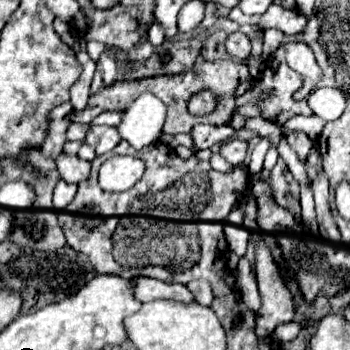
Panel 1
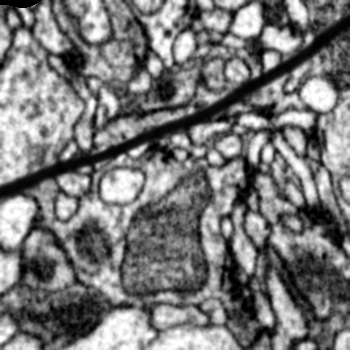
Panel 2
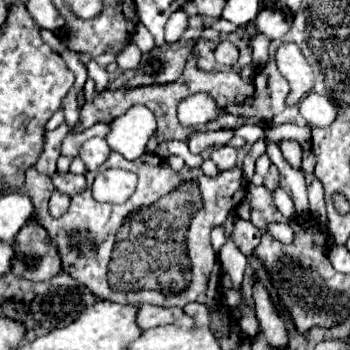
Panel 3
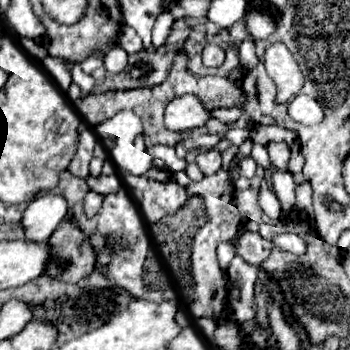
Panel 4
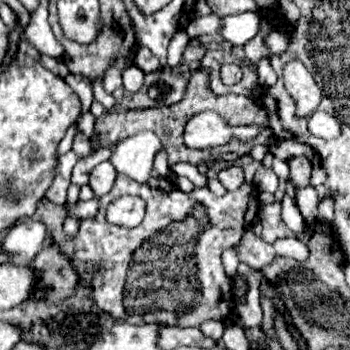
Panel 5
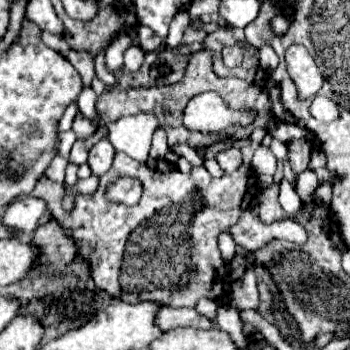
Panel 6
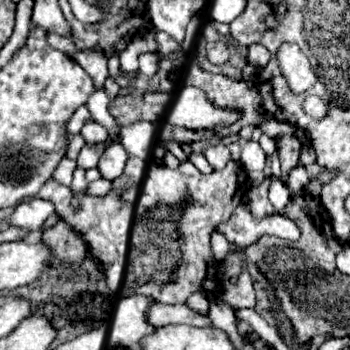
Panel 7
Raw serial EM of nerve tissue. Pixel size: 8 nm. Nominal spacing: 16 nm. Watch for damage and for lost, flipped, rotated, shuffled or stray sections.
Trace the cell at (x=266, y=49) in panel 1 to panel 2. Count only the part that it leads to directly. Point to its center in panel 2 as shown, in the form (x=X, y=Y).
(x=271, y=60)

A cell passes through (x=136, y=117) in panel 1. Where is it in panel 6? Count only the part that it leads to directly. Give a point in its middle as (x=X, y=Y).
(x=131, y=135)

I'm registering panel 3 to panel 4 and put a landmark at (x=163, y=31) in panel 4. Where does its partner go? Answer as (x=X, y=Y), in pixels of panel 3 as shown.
(x=175, y=29)

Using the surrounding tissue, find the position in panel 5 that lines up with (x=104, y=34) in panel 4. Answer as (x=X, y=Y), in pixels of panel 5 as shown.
(x=121, y=54)

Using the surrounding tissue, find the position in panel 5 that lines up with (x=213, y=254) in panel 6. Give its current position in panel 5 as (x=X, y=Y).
(x=216, y=273)

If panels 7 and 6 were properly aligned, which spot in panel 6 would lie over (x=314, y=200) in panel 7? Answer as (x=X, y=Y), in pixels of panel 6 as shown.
(x=324, y=203)

